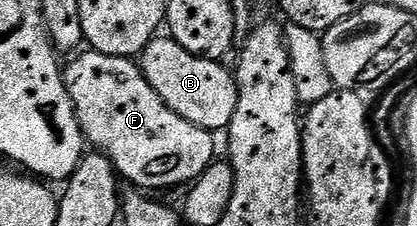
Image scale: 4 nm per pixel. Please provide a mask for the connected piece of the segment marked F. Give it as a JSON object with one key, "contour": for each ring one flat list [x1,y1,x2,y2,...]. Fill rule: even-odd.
{"contour":[[85,51,63,73,83,137,108,156,117,173,131,185,138,186,142,181,168,188,197,180,215,161,215,135,172,111,131,57],[142,164,147,164,145,172]]}

